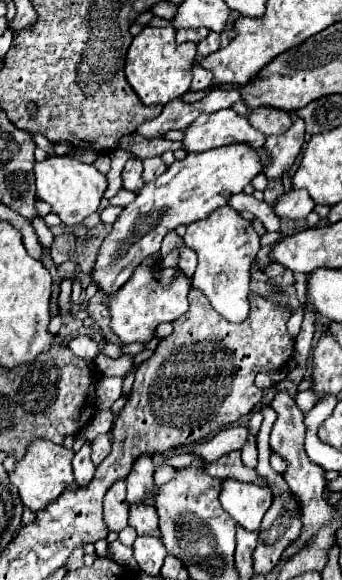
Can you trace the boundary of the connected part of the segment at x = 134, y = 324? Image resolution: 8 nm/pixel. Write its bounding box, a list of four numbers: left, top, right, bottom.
[92,252,190,344]

